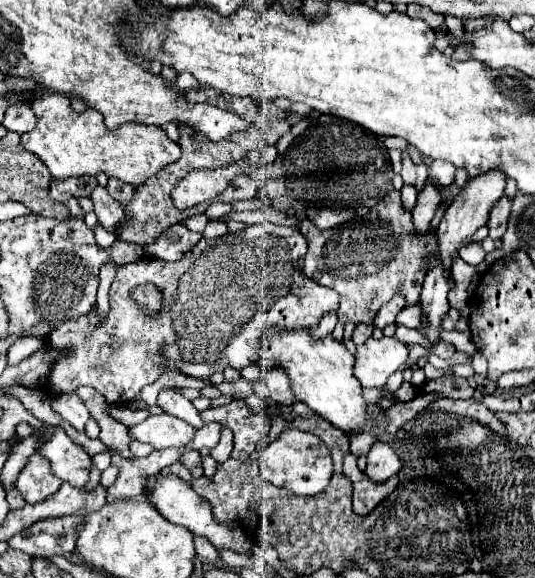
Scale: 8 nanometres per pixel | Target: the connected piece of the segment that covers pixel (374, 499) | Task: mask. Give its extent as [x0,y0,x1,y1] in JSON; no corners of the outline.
[353,477,399,517]

